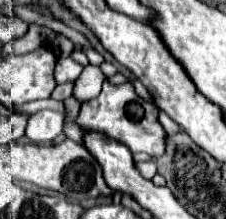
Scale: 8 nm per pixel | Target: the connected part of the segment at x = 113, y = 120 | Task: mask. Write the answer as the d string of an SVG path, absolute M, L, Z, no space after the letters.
M105 79L101 93L95 99L81 103L81 111L77 115L77 125L83 131L103 133L103 135L127 145L131 149L131 153L143 151L143 153L151 155L153 159L161 157L167 147L167 133L159 123L159 109L151 101L139 97L131 83L111 85Z

